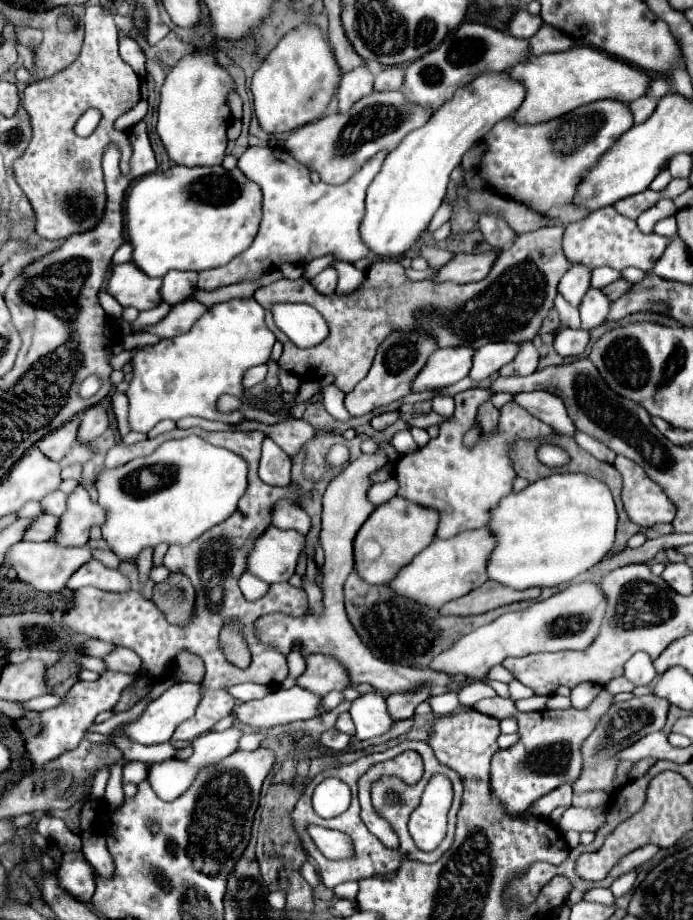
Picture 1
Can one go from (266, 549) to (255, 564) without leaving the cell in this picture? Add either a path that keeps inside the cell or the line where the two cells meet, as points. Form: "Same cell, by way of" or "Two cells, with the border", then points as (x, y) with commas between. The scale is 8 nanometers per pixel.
Same cell, by way of (261, 557)

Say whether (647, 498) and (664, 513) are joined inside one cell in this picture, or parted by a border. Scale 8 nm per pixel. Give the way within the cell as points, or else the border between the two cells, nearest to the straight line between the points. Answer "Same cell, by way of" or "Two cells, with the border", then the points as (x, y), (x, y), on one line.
Same cell, by way of (657, 504)

